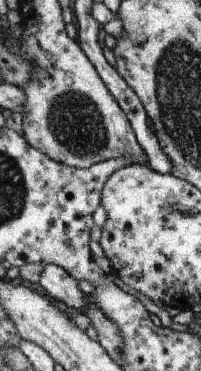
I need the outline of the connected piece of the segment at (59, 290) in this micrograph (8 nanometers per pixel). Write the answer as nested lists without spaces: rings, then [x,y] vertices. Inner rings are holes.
[[[45,265],[39,283],[54,300],[60,300],[68,308],[84,311],[90,305],[90,296],[82,293],[78,281],[62,267]]]

